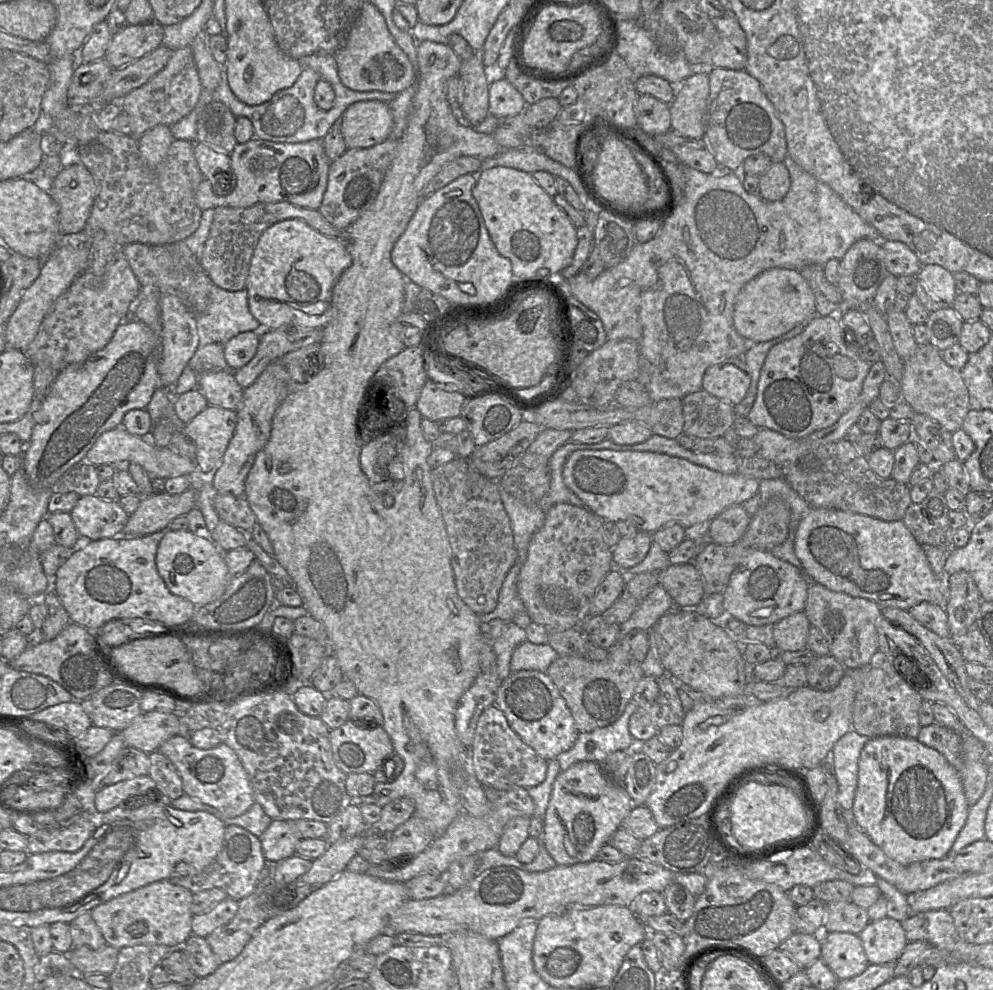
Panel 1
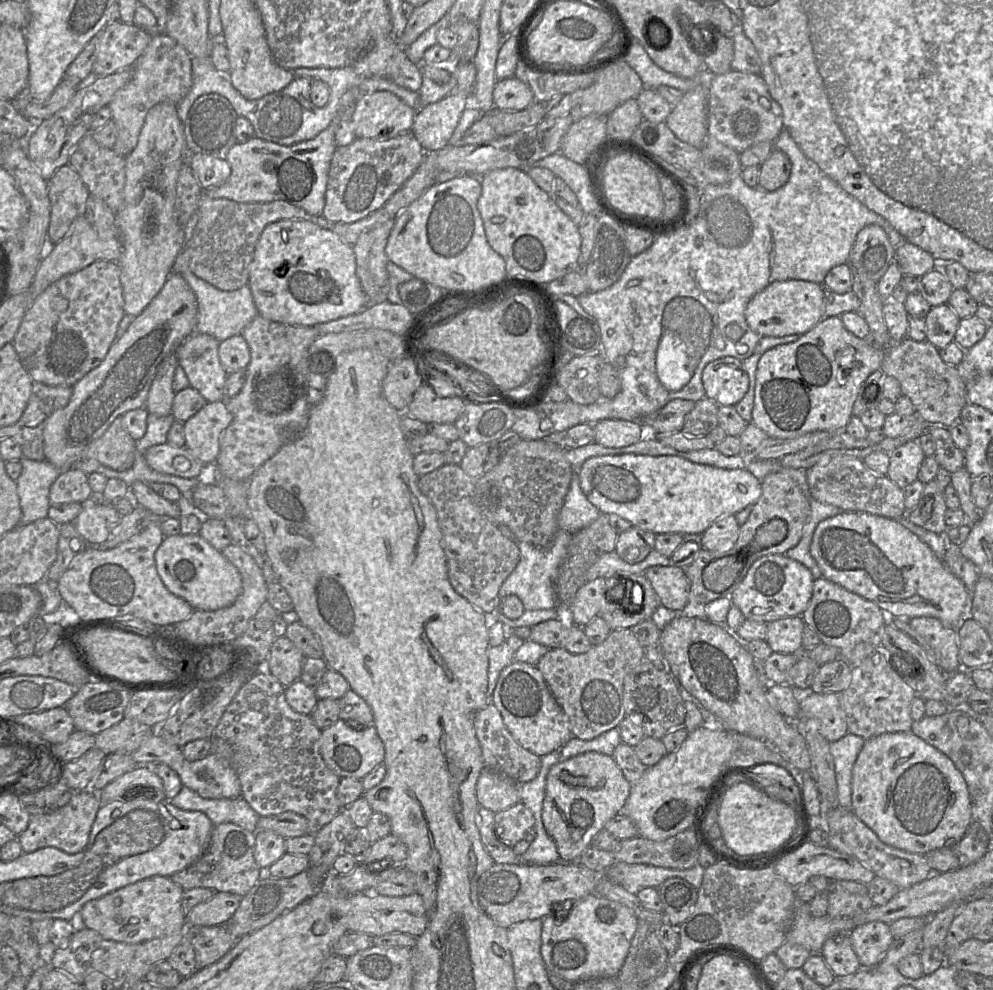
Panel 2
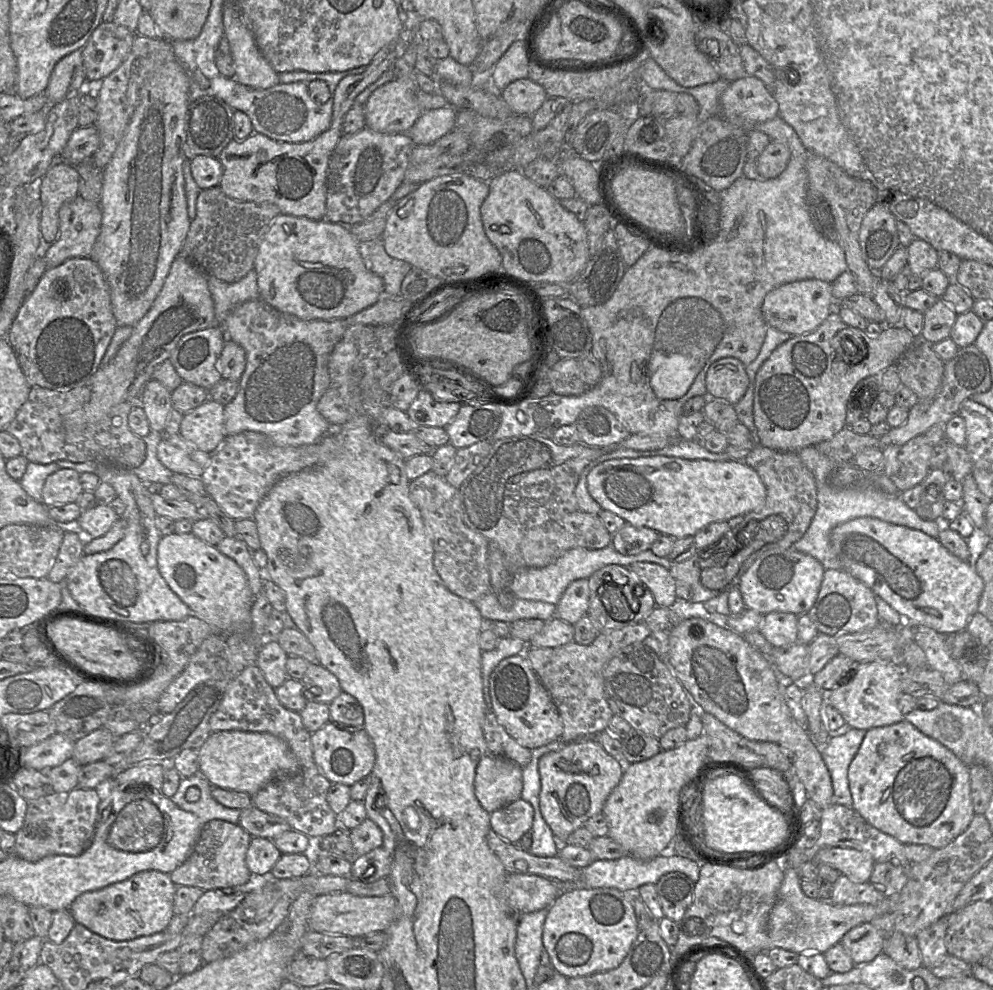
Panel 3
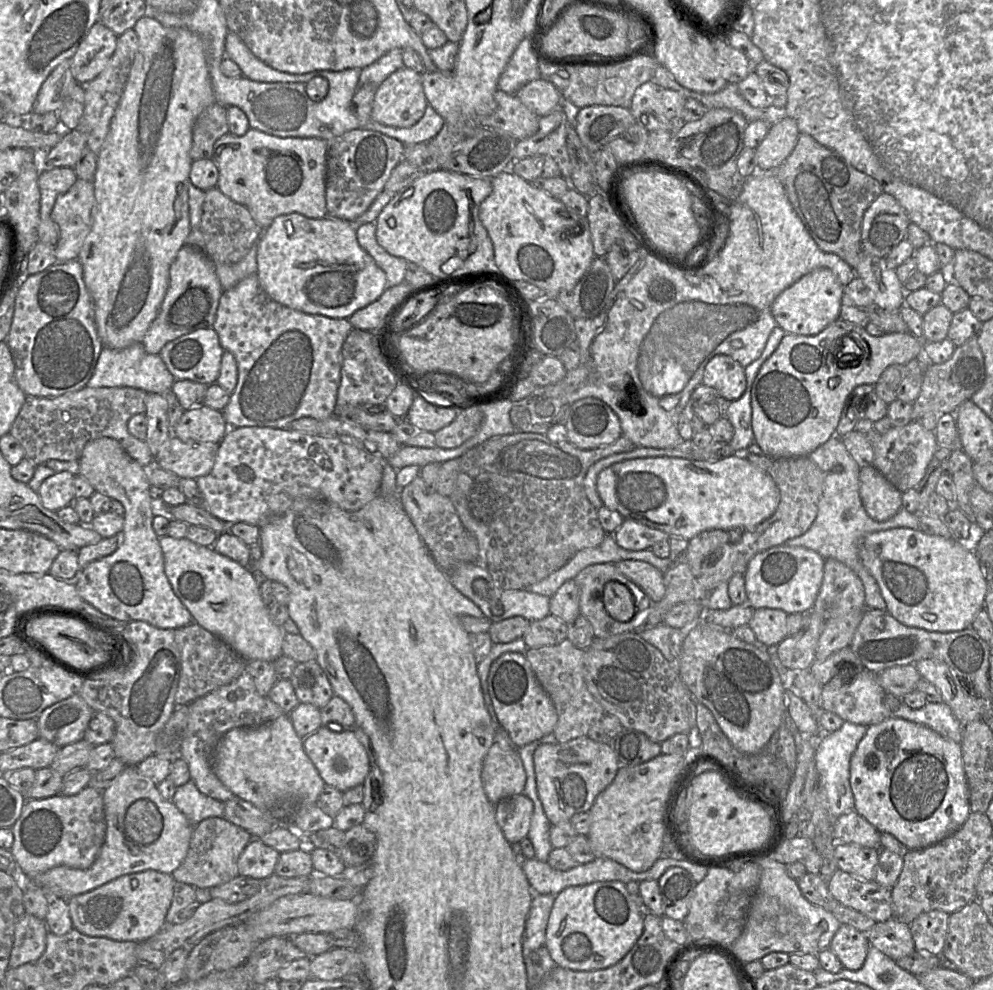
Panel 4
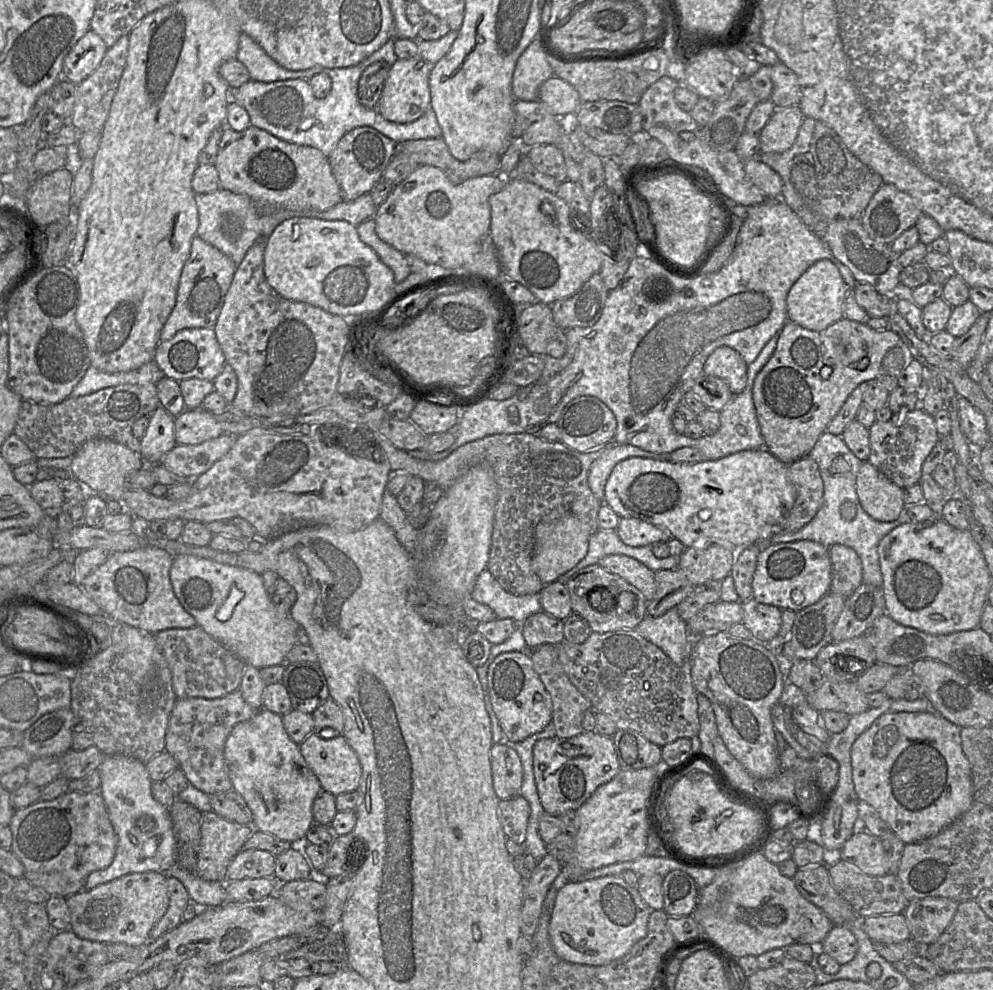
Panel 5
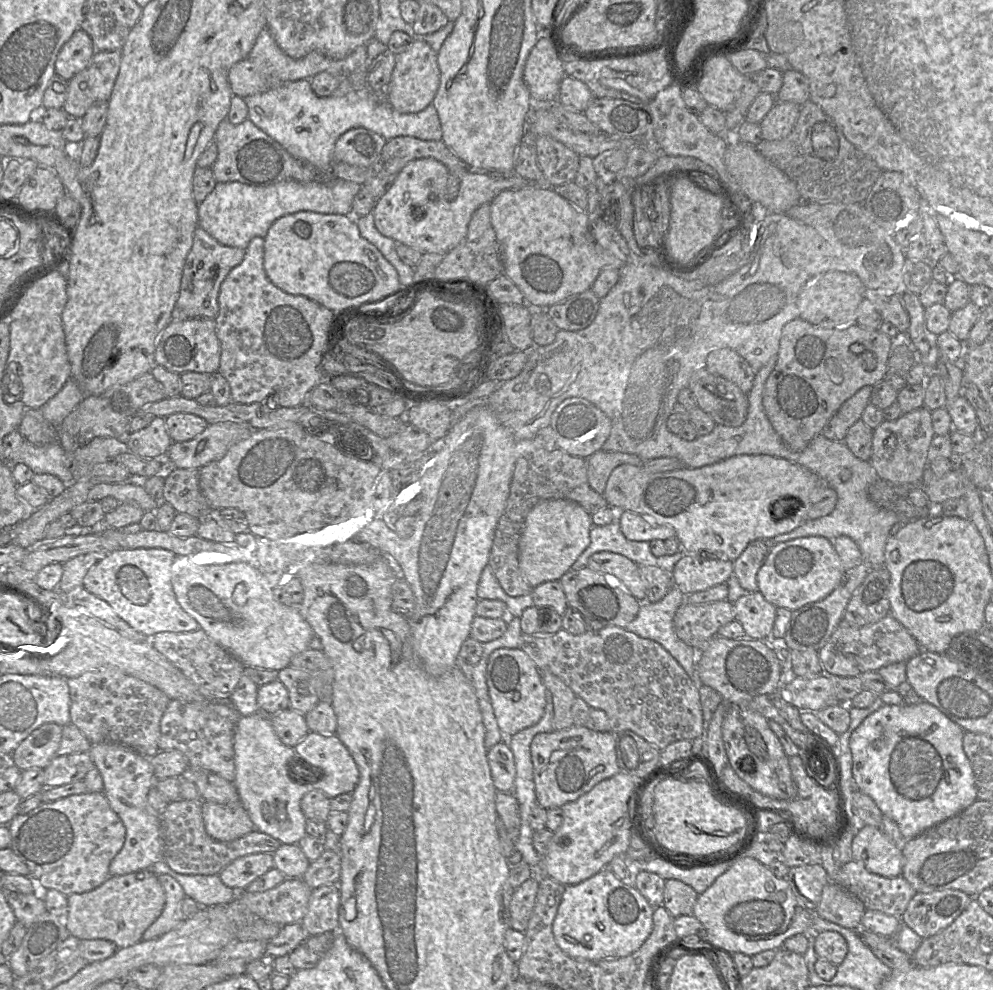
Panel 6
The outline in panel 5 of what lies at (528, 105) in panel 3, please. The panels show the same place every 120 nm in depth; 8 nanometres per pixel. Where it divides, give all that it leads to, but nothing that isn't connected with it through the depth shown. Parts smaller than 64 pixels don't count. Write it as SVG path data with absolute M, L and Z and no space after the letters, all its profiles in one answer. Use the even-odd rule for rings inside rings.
M554 75L541 85L538 100L556 117L576 113L582 103L577 90Z

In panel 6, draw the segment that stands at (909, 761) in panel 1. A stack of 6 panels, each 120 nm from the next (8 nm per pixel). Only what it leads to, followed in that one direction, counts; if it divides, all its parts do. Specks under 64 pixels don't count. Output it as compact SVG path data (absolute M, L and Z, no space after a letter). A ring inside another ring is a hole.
M923 701L913 705L886 705L883 704L877 711L869 715L854 730L850 737L850 749L852 754L852 774L858 790L869 796L877 805L882 814L894 821L905 840L912 839L945 820L961 813L971 806L977 799L977 787L971 762L963 749L963 737L965 731L961 726L948 718L943 712L933 705Z

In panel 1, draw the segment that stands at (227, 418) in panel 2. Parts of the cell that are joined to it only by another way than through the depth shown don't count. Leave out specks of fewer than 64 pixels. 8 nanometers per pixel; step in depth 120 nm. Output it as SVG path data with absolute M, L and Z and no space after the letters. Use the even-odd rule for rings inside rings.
M208 405L184 425L182 432L195 444L195 461L201 472L218 468L236 424L236 411Z

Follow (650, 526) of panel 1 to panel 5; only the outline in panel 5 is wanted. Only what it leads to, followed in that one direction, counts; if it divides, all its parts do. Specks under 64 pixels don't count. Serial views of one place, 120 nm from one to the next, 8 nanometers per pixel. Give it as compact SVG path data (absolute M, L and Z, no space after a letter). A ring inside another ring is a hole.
M766 448L742 450L717 460L674 463L670 460L631 457L619 462L606 484L604 502L620 517L638 518L667 529L684 546L707 542L729 542L737 550L756 545L789 514L796 490L788 478L787 465Z

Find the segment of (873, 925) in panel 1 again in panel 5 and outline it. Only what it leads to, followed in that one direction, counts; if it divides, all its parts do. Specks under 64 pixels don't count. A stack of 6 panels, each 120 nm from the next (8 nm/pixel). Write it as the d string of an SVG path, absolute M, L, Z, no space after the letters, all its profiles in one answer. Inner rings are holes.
M834 925L817 948L844 965L855 957L858 943L849 926Z

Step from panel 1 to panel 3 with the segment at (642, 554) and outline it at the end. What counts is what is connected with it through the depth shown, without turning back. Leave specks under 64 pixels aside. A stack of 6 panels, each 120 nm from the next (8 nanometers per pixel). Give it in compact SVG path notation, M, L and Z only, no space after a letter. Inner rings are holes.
M626 523L612 537L614 548L623 555L637 555L651 549L661 534L648 527L635 527Z

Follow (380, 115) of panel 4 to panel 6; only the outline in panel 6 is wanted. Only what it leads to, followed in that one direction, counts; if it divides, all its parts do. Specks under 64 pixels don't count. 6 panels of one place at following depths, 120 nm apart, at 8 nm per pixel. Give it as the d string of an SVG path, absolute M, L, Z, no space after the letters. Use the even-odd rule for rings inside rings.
M417 37L407 50L395 55L395 58L395 67L386 87L386 100L399 113L418 113L432 103L439 88L437 52L422 38Z

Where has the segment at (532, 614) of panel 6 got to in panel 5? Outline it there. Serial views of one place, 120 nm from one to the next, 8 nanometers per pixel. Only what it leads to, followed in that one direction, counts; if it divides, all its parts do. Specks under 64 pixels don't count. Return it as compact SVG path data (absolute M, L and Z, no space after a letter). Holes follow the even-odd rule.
M541 610L529 616L522 623L522 633L528 649L542 644L558 644L564 640L562 620Z

